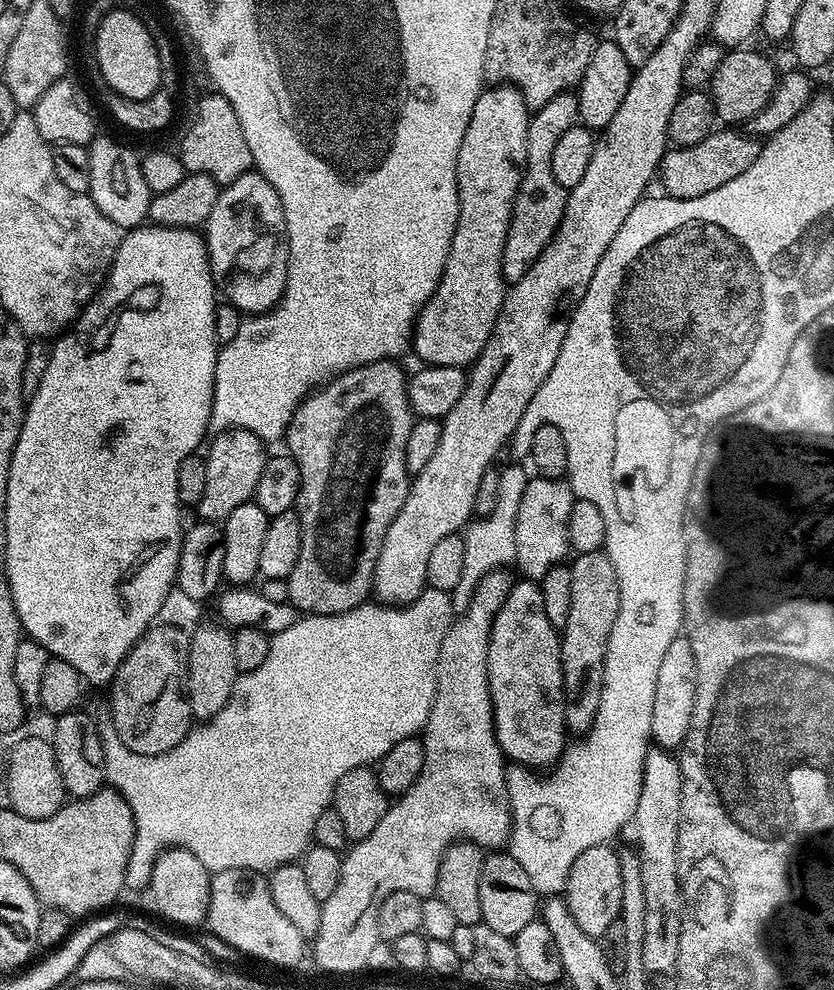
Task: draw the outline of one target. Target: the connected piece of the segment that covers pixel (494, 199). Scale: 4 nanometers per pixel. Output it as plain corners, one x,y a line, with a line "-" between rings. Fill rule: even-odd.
510,84
488,86
474,102
474,114
466,126
466,138
458,150
456,181
458,182
458,222
442,278
436,292
416,318
411,347
416,348
427,363
442,368
464,368
480,357
480,351
492,336
496,320
504,308
506,281
502,274
502,254
512,221
512,203
526,166
526,130
530,109
517,88

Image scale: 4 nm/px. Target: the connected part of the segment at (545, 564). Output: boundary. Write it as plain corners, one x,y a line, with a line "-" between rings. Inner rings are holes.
543,478
529,479
526,494
522,494
520,509
516,515
515,567
520,567
525,577
539,578
548,573
556,564
563,564
569,559
570,545
568,542
568,527
574,507
572,485
567,479
545,480

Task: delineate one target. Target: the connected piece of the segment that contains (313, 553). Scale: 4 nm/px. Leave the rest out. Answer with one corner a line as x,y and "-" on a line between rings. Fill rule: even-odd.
379,360
370,362
361,368
352,368
349,372
341,372
333,376
323,386
305,396
302,403
296,408
292,420
288,424
286,441
288,440
287,455
298,466
300,471
300,489
294,511
300,515
302,526
302,550
298,550
298,563
288,575
288,599
301,613
310,616
337,616
359,608
369,599
372,592
372,579
382,550
382,542
386,538
386,530
390,530
390,522
402,510
402,502
406,502
406,494
410,483
410,473
406,466
406,442
410,439
410,430
414,423
414,413
408,401
409,377
399,368
396,360

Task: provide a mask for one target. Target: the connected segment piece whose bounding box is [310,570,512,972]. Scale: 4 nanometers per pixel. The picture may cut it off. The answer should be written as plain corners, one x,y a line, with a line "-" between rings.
502,570
487,575
480,583
480,587
476,589
476,595
472,597
472,603
453,619
452,625
448,627
446,638
442,638
442,650
438,654
438,666
436,667
436,697
434,698
432,713
428,715
428,721
424,724
422,733
424,765
421,773
418,774
417,780
413,782
409,789
400,794
395,802
389,803
382,822
378,822
378,826
374,826
374,830
370,830
370,834
366,838
355,841
343,853
342,878
338,878
338,887
334,889
334,894
330,894
330,898
326,898
320,905
318,934
310,944
311,955
312,952
316,955
316,964
324,972
360,972
371,962
372,955
376,952
376,943
382,940
380,931
380,907
382,902
386,902
386,898
390,898
390,894
395,892
409,892
421,898
433,895
436,891
436,875
438,874
438,866
442,862
442,854
451,844
455,844
457,840
470,840
473,844
485,850
500,850
509,843
512,834
512,805
508,802
508,782
506,771
504,772
506,757
500,750
500,743
496,741
496,727
492,721
492,699
490,698
490,686
488,685
488,639
492,629
492,619
498,614
502,602
506,602
508,597
510,579
508,580
506,575
508,574

